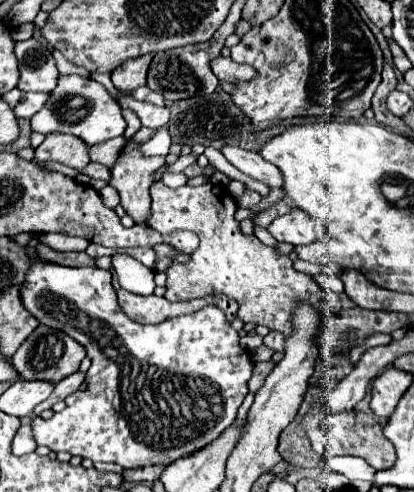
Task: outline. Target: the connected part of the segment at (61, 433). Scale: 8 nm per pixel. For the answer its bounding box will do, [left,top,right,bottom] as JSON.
[19,259,253,469]

